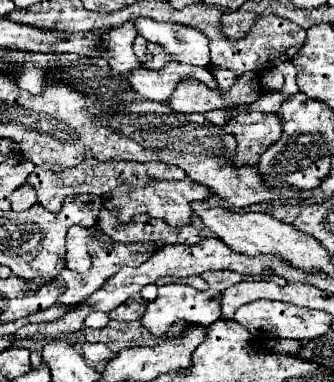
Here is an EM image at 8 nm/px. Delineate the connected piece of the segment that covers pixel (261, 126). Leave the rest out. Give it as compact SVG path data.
M244 112L234 116L226 126L226 132L234 134L238 142L236 150L236 166L254 166L260 160L260 154L272 146L280 134L280 118L276 114L262 114L262 112Z

